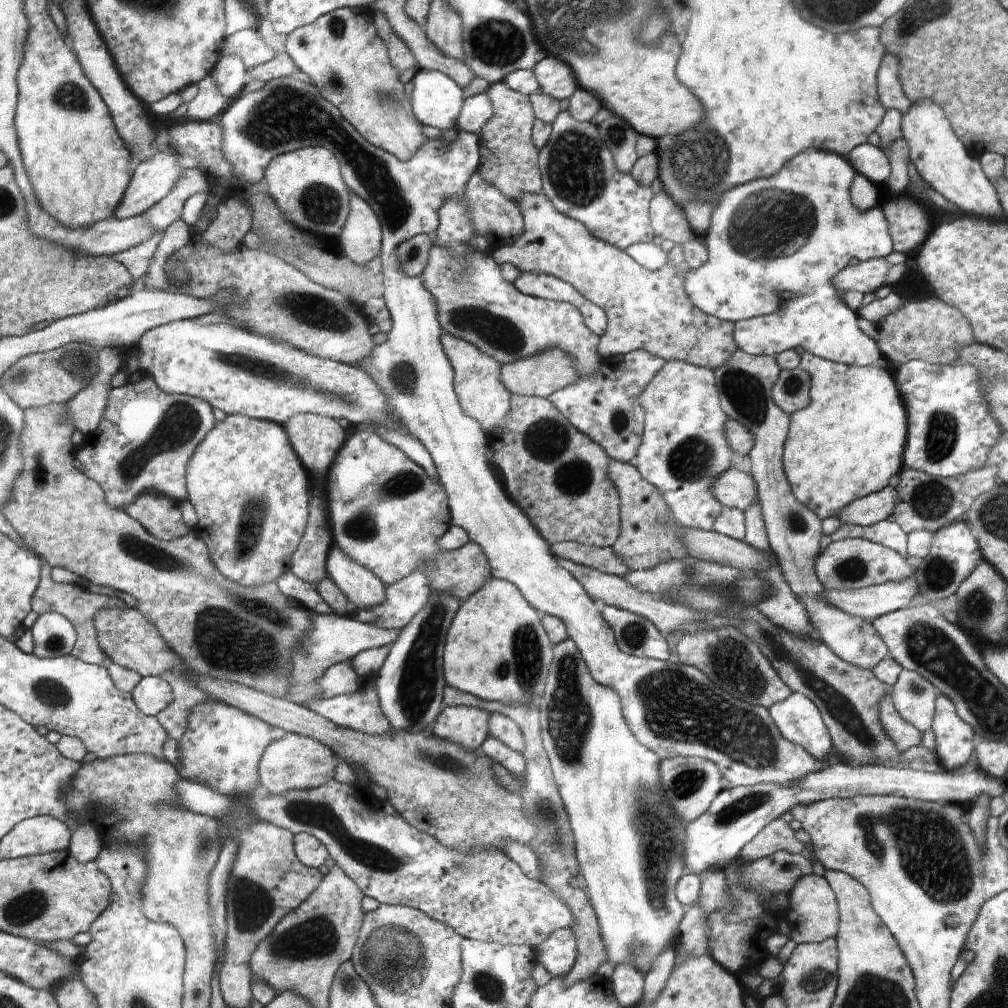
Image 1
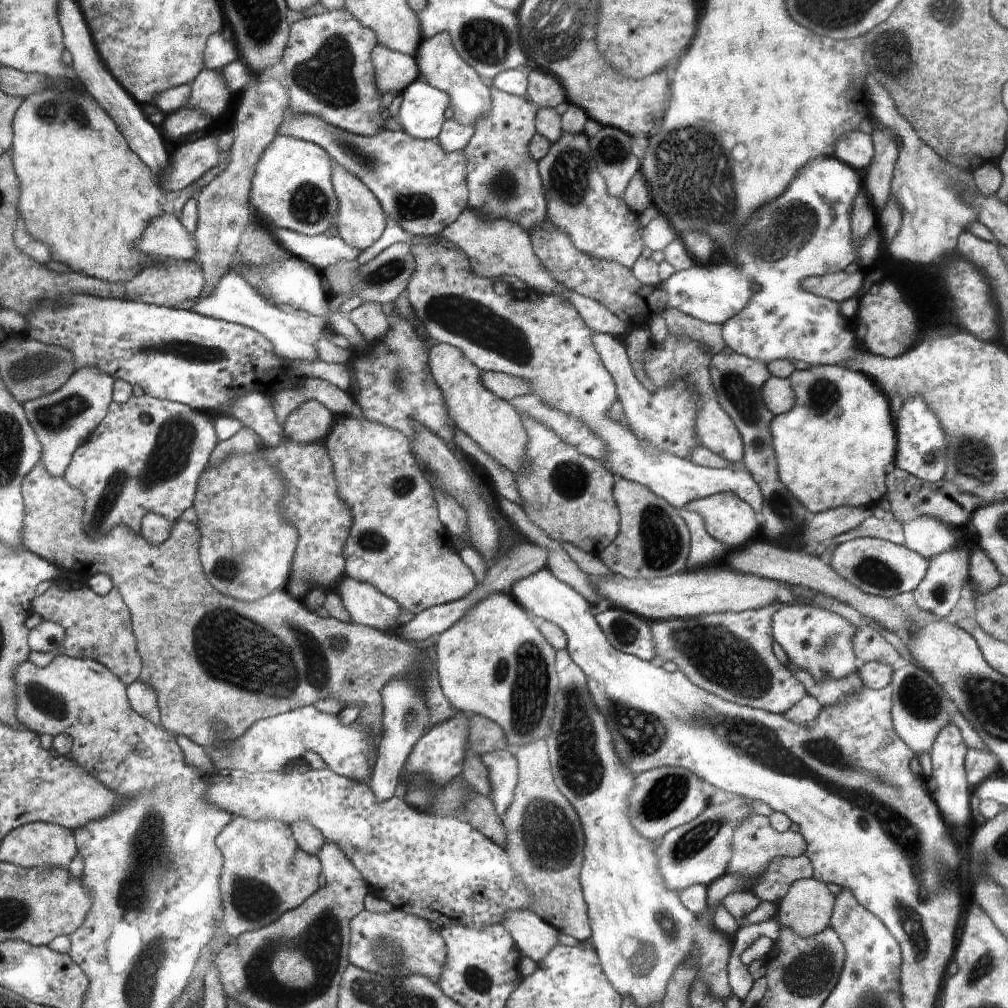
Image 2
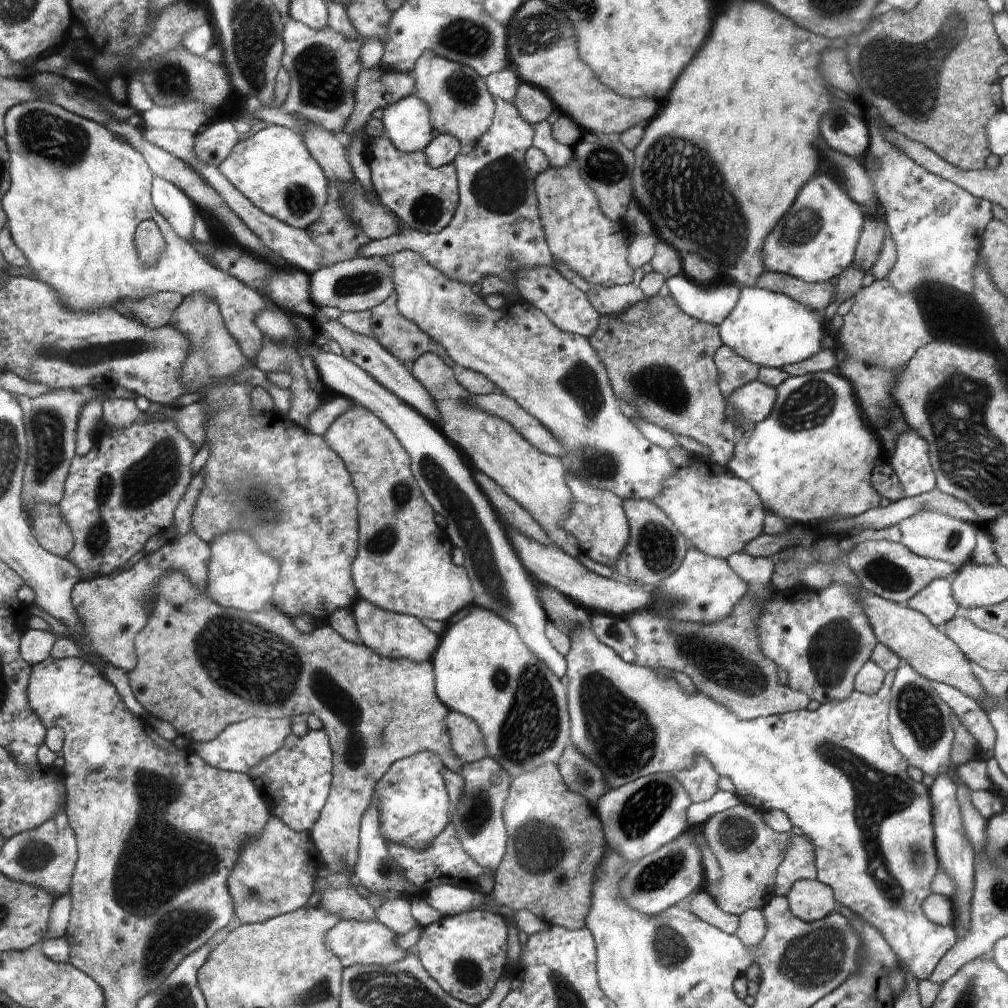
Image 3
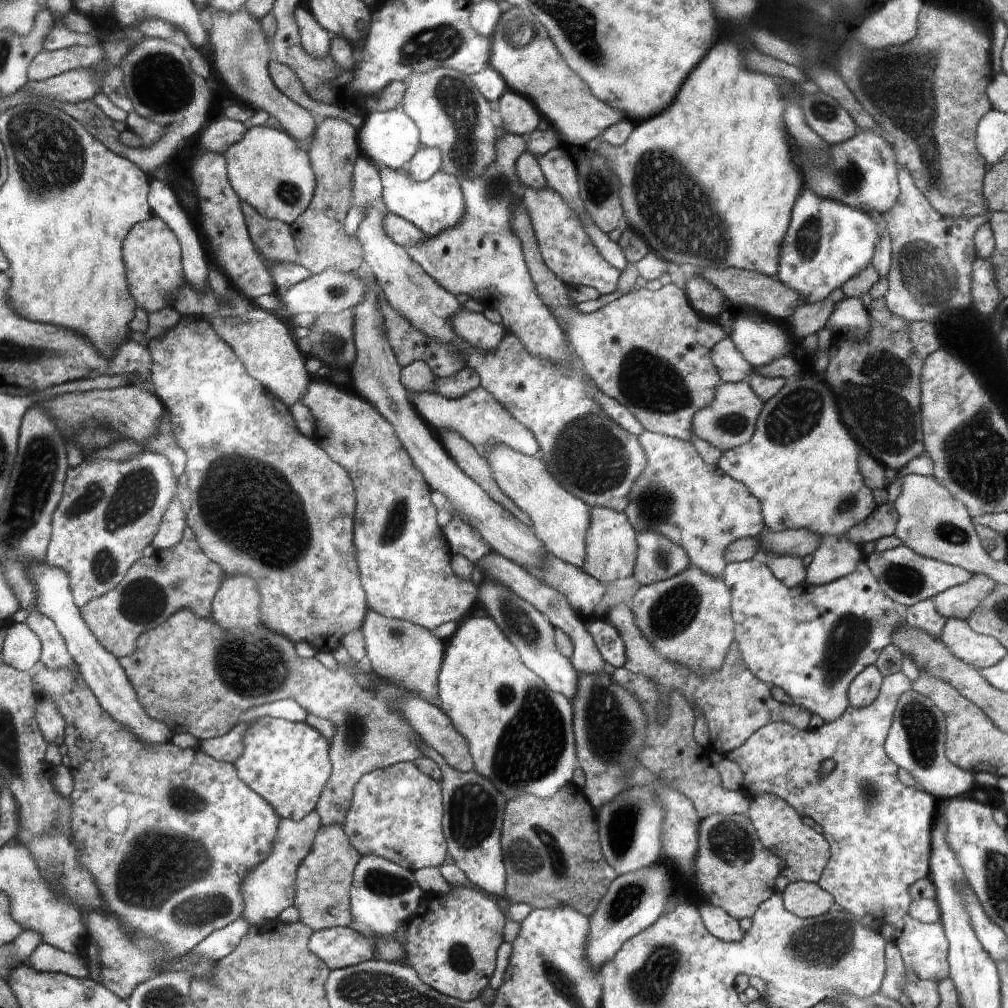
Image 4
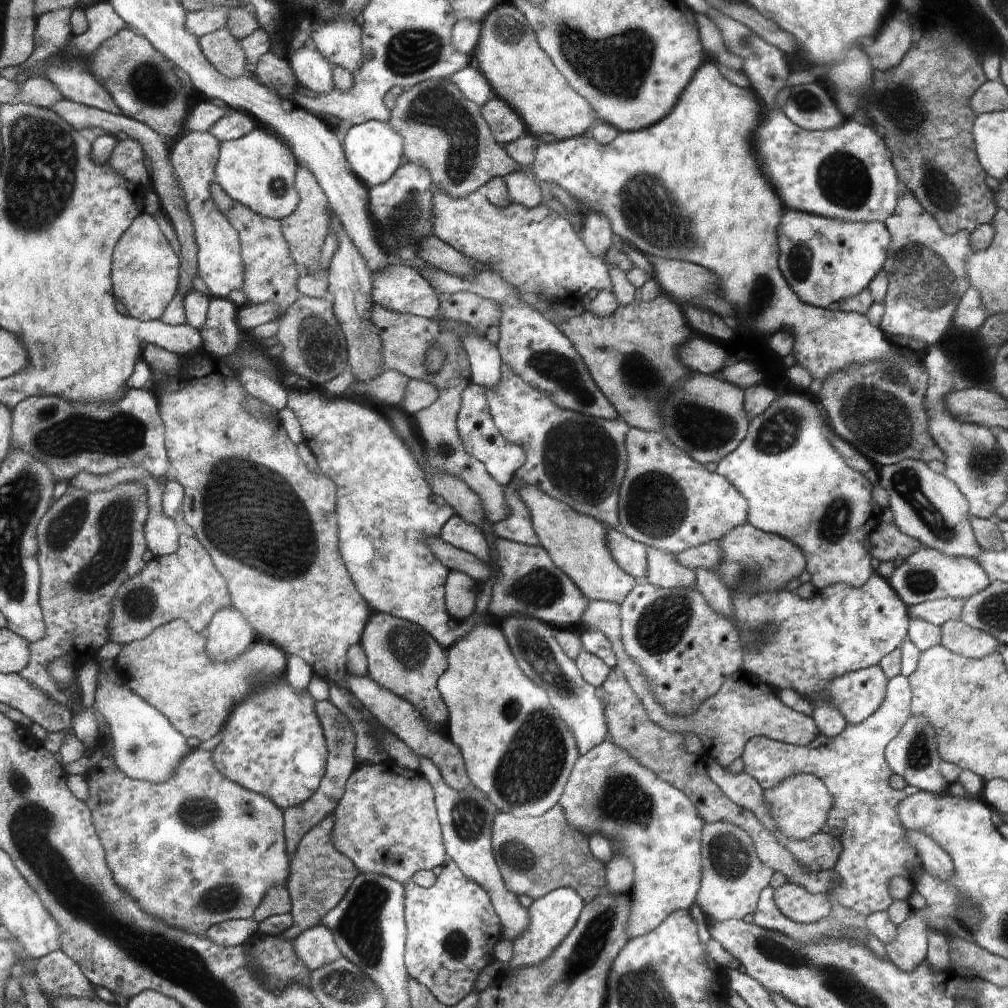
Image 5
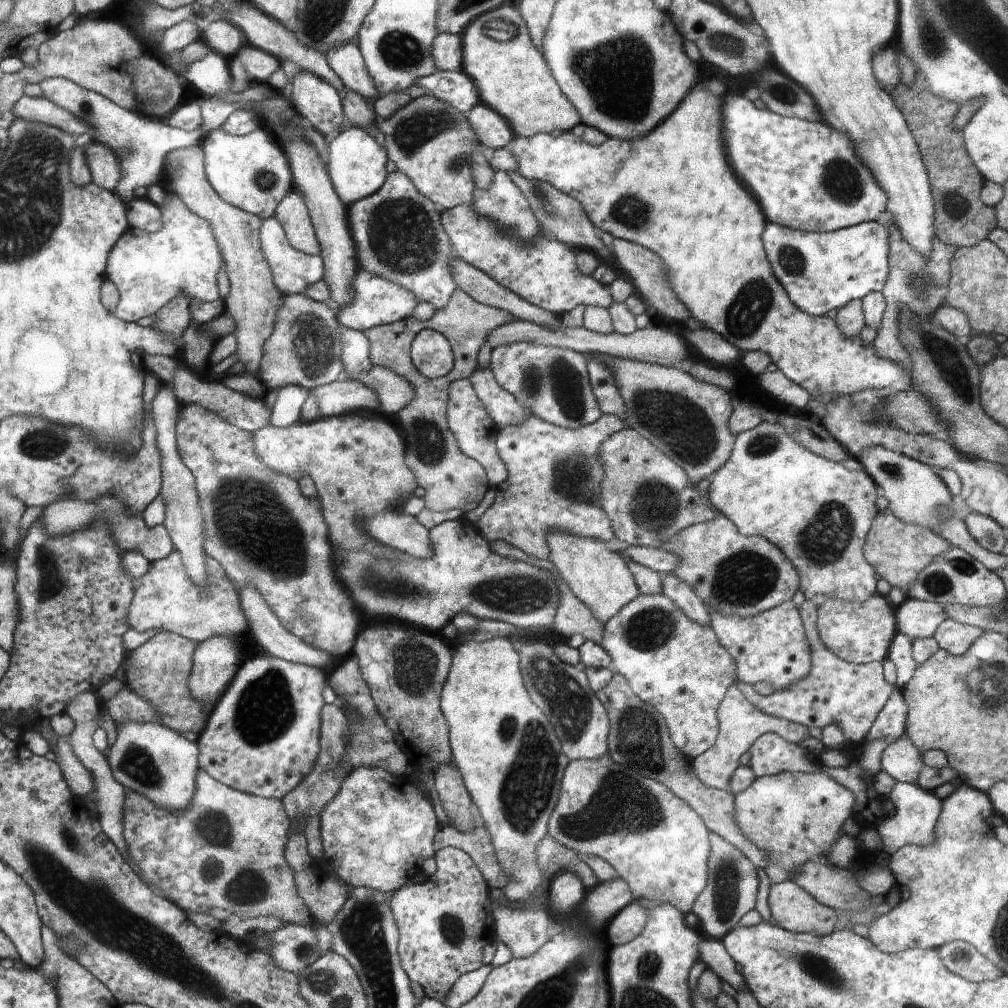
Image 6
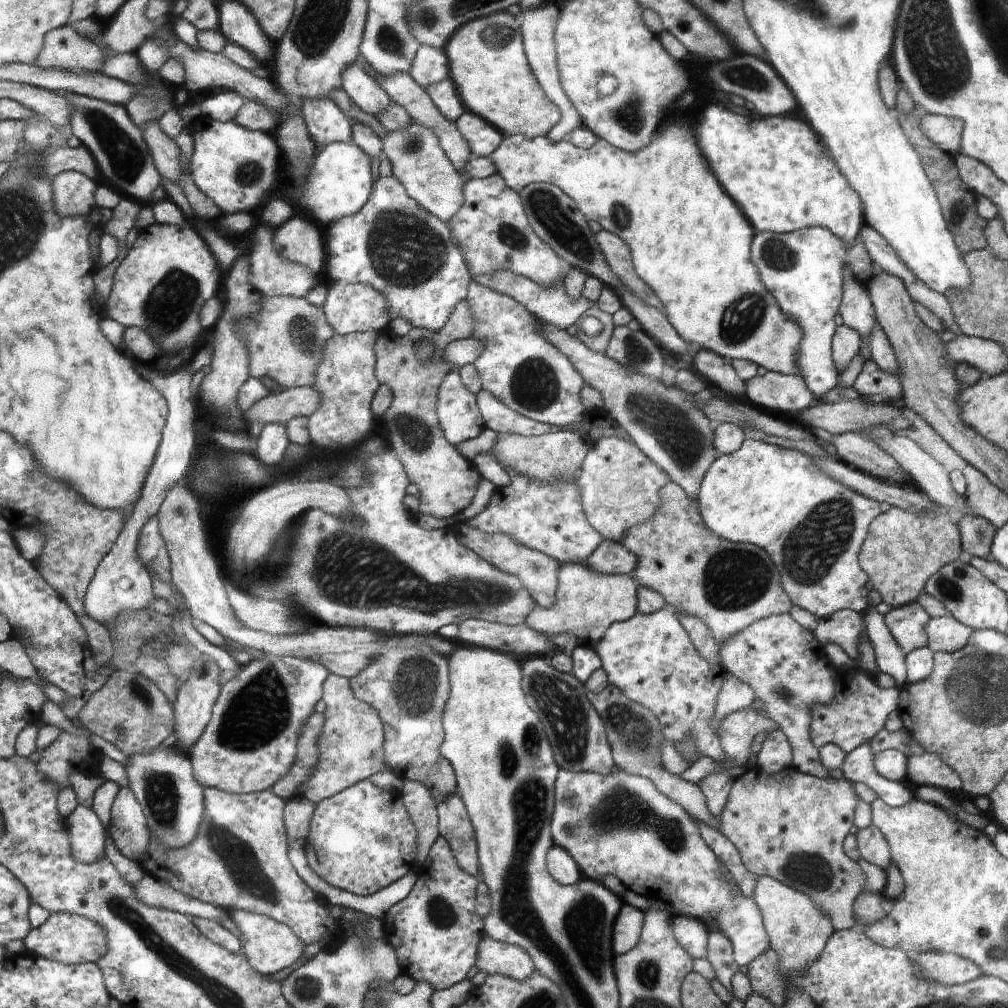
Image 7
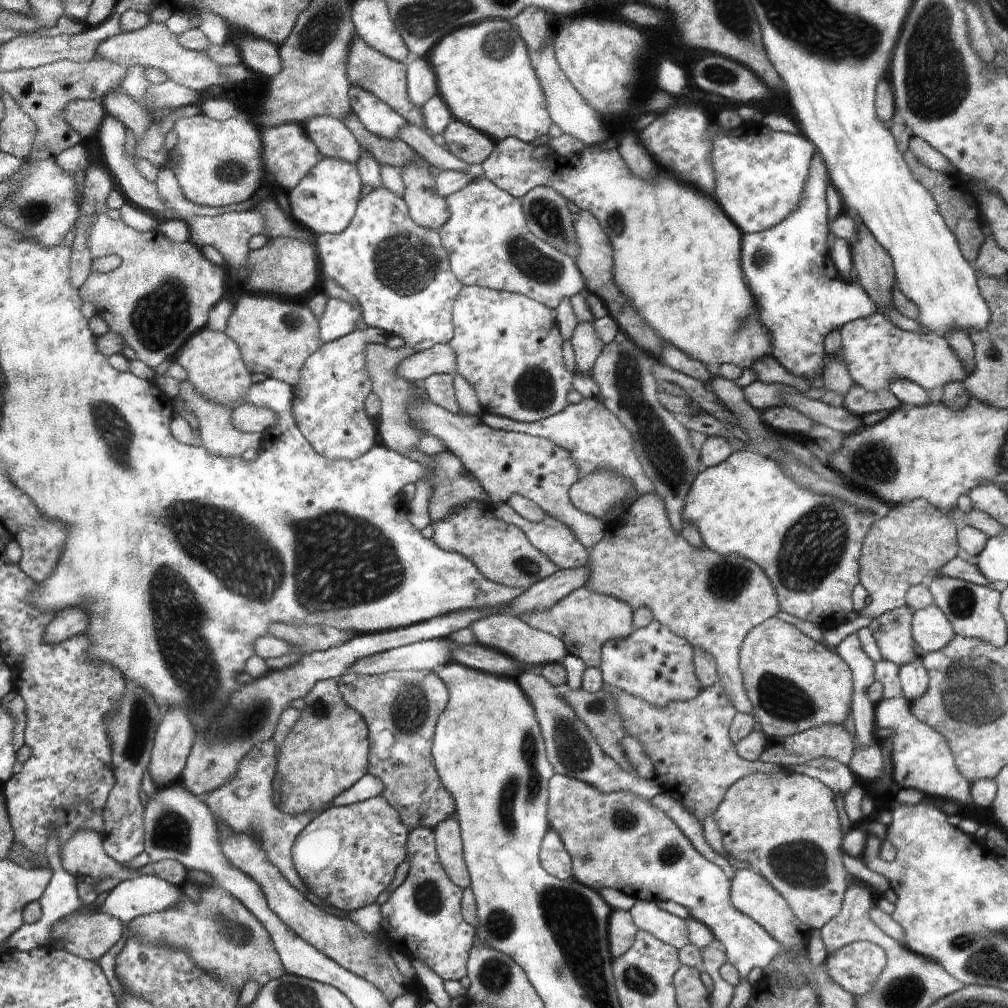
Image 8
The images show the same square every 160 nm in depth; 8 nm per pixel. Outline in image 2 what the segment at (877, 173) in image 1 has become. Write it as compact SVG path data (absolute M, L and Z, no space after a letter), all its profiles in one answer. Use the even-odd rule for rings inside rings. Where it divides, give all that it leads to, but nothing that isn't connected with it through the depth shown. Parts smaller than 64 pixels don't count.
M869 130L843 135L837 141L835 148L835 158L858 170L868 169L874 155L874 145Z

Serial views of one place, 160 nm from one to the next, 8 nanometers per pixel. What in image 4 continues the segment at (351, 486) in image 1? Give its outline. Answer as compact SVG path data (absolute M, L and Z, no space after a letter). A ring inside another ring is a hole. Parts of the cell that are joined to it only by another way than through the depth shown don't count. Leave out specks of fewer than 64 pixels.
M310 382L300 402L309 405L317 422L312 440L320 440L320 446L326 448L328 456L340 463L353 480L357 502L355 544L360 554L360 568L364 568L361 581L367 590L368 604L385 617L411 621L430 632L444 628L444 624L450 620L460 623L478 598L478 586L453 571L452 556L456 552L452 552L444 524L440 524L440 510L431 503L430 484L404 444L401 444L396 428L380 414L374 404L360 400L358 394L350 394L350 390L340 390L334 386L334 382Z

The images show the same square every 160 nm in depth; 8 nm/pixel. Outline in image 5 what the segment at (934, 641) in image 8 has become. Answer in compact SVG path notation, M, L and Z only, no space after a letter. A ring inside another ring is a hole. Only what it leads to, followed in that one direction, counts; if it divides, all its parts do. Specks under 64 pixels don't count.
M948 620L940 627L941 645L950 652L967 658L984 658L1002 648L996 638L957 620Z

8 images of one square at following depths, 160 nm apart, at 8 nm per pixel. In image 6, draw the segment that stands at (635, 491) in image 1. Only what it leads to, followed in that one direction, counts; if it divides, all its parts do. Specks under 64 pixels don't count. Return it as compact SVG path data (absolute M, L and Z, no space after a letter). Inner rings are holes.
M662 576L662 593L675 602L686 616L703 627L710 627L710 609L696 596L690 584L678 580L676 576Z

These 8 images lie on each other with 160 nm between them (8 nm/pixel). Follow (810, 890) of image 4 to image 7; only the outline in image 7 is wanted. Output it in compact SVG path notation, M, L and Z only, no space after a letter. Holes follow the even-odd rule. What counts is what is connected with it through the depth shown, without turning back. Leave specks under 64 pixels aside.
M762 875L757 878L753 899L763 914L763 924L766 926L768 934L770 934L770 946L779 956L781 973L805 971L810 963L819 958L827 944L827 940L836 931L834 924L832 924L831 916L825 913L818 905L815 905L806 893L797 891L769 876Z

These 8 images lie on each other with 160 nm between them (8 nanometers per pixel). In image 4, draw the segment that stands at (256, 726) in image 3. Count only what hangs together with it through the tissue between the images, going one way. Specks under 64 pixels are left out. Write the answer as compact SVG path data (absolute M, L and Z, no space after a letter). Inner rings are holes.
M254 718L240 722L226 735L199 741L198 749L210 755L214 760L234 765L245 752L247 731L254 727L258 721L258 718Z

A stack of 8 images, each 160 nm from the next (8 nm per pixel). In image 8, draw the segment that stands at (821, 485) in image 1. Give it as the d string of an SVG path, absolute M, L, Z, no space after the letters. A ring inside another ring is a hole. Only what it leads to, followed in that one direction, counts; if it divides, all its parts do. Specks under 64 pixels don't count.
M744 448L744 450L734 451L723 463L716 466L702 466L701 470L696 473L691 489L688 491L682 518L683 520L690 519L698 527L704 539L704 545L713 551L721 555L740 555L759 564L760 568L765 570L765 573L769 576L771 583L777 590L780 611L796 616L800 620L814 622L818 628L822 628L823 630L830 628L830 622L846 622L848 614L852 613L852 590L855 590L860 582L859 558L864 537L876 519L873 511L861 511L854 508L852 504L840 500L840 498L812 492L812 490L800 486L796 482L796 479L792 475L789 475L785 466L778 459L763 457L753 449Z

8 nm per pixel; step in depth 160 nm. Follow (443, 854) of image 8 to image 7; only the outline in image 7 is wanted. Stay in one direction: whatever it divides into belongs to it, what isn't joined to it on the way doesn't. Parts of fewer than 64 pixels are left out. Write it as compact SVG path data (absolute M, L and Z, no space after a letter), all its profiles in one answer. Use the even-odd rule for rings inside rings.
M454 792L436 803L439 834L449 842L460 866L472 876L476 876L479 874L477 838L464 801Z

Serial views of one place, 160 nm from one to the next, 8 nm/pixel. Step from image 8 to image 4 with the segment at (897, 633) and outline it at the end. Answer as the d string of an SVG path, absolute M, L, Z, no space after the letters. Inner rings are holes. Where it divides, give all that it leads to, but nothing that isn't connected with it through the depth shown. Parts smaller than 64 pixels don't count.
M974 573L965 583L947 588L934 597L938 612L947 619L968 620L996 587L997 582L984 573Z

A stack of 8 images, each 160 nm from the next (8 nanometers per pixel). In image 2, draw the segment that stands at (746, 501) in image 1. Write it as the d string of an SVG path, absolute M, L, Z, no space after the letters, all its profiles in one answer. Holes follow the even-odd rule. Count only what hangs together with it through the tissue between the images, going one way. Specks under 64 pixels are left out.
M431 243L411 245L410 250L415 258L415 271L405 292L414 316L420 320L428 337L436 343L449 344L464 351L465 355L484 372L496 371L526 379L533 388L532 393L542 397L554 408L581 420L607 442L607 458L602 462L609 471L615 476L626 477L628 480L646 485L656 493L656 496L667 500L677 509L696 499L731 492L747 501L757 514L761 514L763 496L759 484L746 467L742 466L739 469L705 467L670 453L662 453L656 447L648 445L647 441L642 441L630 428L609 417L609 408L618 398L615 379L608 372L595 348L592 330L588 328L571 301L561 299L560 295L542 294L532 288L524 290L510 288L507 294L498 295L494 291L492 279L472 274L470 260L462 249L456 250Z

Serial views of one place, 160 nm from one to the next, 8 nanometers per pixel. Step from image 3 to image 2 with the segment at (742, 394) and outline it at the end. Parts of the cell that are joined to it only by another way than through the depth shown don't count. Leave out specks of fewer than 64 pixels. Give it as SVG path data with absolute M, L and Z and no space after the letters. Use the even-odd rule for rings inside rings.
M772 376L764 384L763 400L774 415L786 414L797 402L793 382L789 378Z

